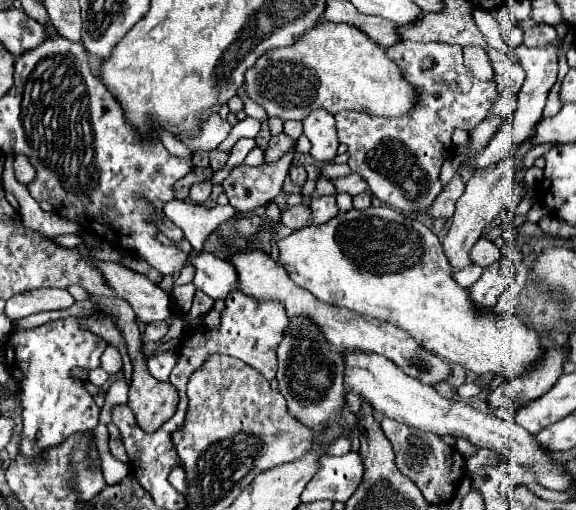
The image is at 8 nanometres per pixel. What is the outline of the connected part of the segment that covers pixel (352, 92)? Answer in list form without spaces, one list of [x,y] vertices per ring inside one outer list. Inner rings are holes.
[[[319,22],[307,34],[297,36],[291,46],[267,50],[255,62],[255,66],[245,72],[245,86],[247,96],[255,104],[263,106],[271,118],[277,116],[283,120],[301,120],[317,108],[327,108],[331,114],[341,110],[361,110],[373,116],[399,116],[411,110],[411,104],[415,104],[413,86],[403,80],[395,62],[389,62],[385,50],[371,42],[359,28],[335,22]]]

